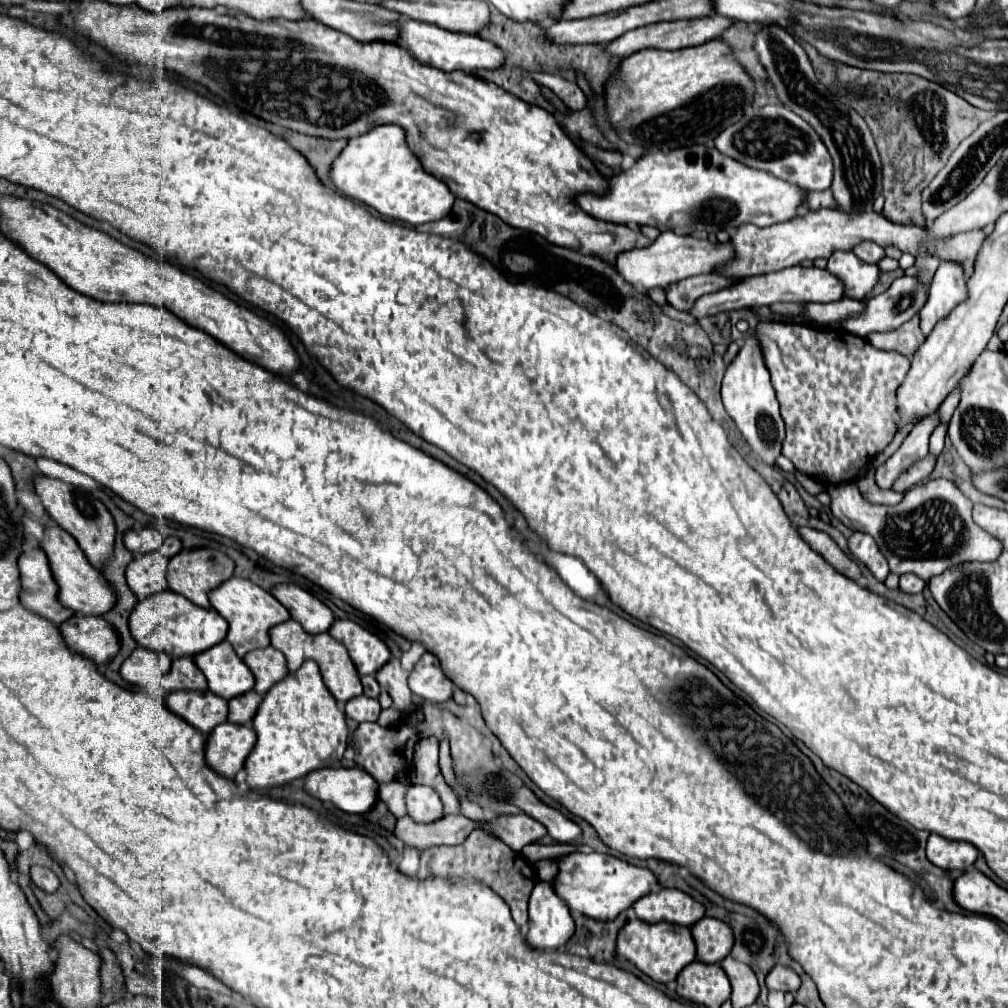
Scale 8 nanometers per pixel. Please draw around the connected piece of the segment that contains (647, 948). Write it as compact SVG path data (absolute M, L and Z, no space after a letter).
M627 921L617 937L617 955L631 961L639 971L651 977L657 983L671 983L679 971L695 961L695 941L689 927L669 925L669 923L645 923L645 921Z

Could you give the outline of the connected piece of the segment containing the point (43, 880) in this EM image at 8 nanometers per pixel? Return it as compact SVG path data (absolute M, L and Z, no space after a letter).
M33 865L33 867L31 867L31 881L33 881L37 887L41 887L43 891L47 891L47 893L53 893L55 889L59 889L59 879L57 879L57 875L55 875L51 869L45 869L45 867Z

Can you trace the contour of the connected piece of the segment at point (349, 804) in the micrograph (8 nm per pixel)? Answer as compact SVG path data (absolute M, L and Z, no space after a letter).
M359 767L319 769L317 773L309 773L305 777L305 791L319 801L333 803L335 807L339 807L345 813L367 813L377 801L377 781L365 769L359 769Z

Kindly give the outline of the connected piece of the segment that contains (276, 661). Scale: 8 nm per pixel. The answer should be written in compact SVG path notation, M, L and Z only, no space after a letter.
M273 647L251 651L243 657L245 665L249 665L251 673L255 675L255 691L265 695L269 687L273 687L277 681L281 681L287 675L285 655L281 655Z

